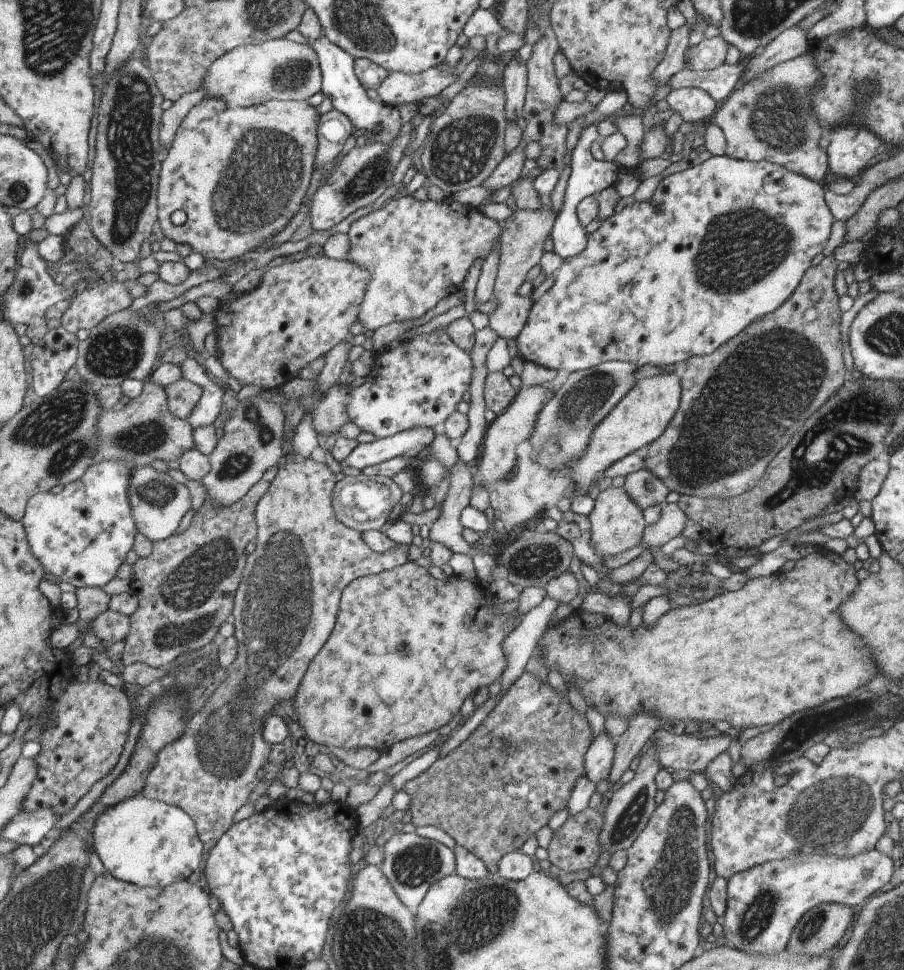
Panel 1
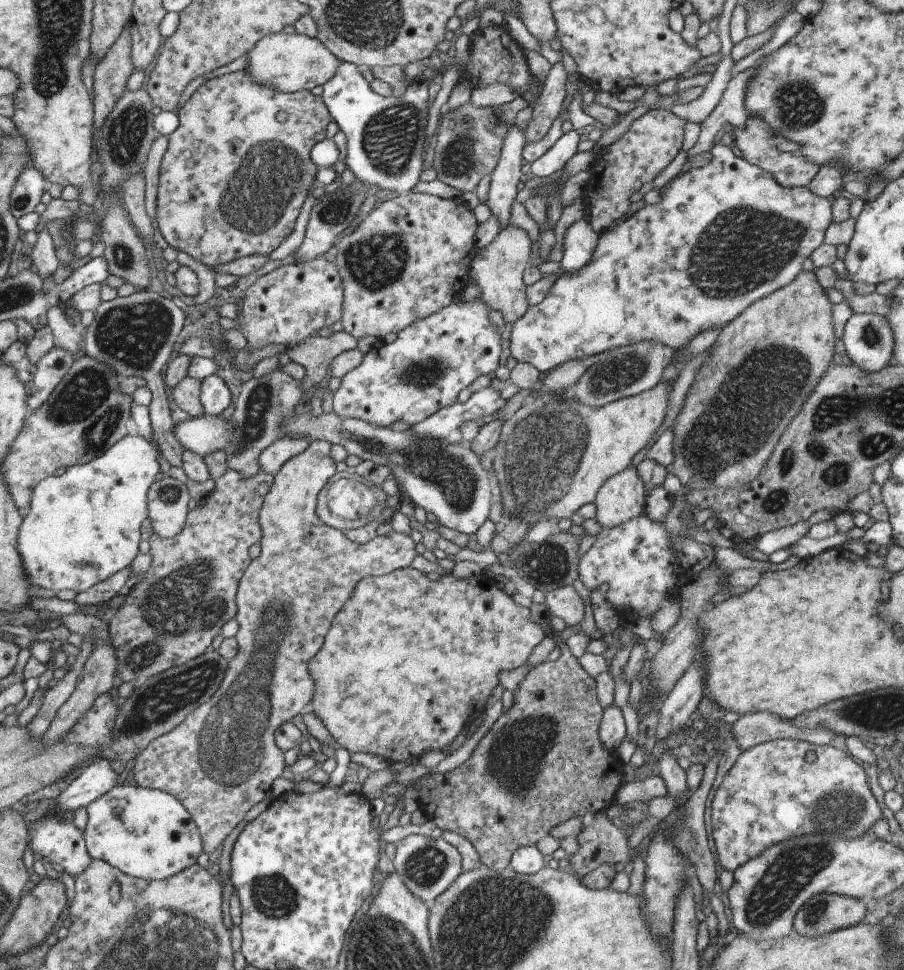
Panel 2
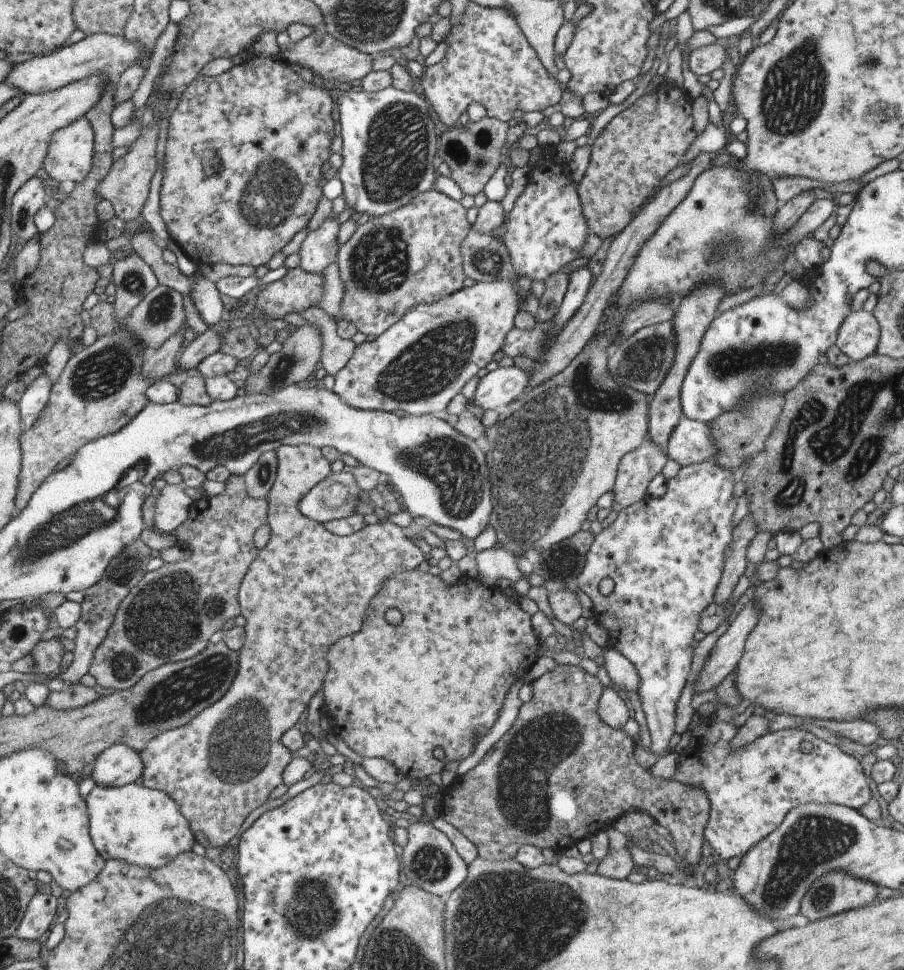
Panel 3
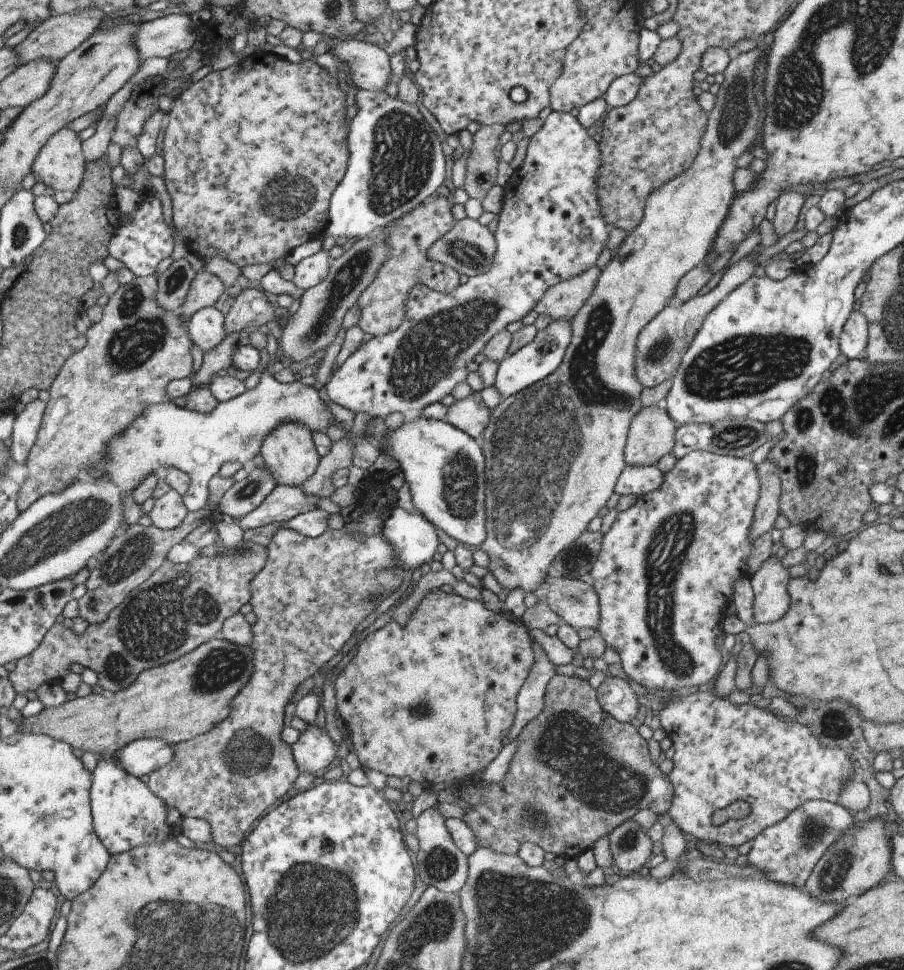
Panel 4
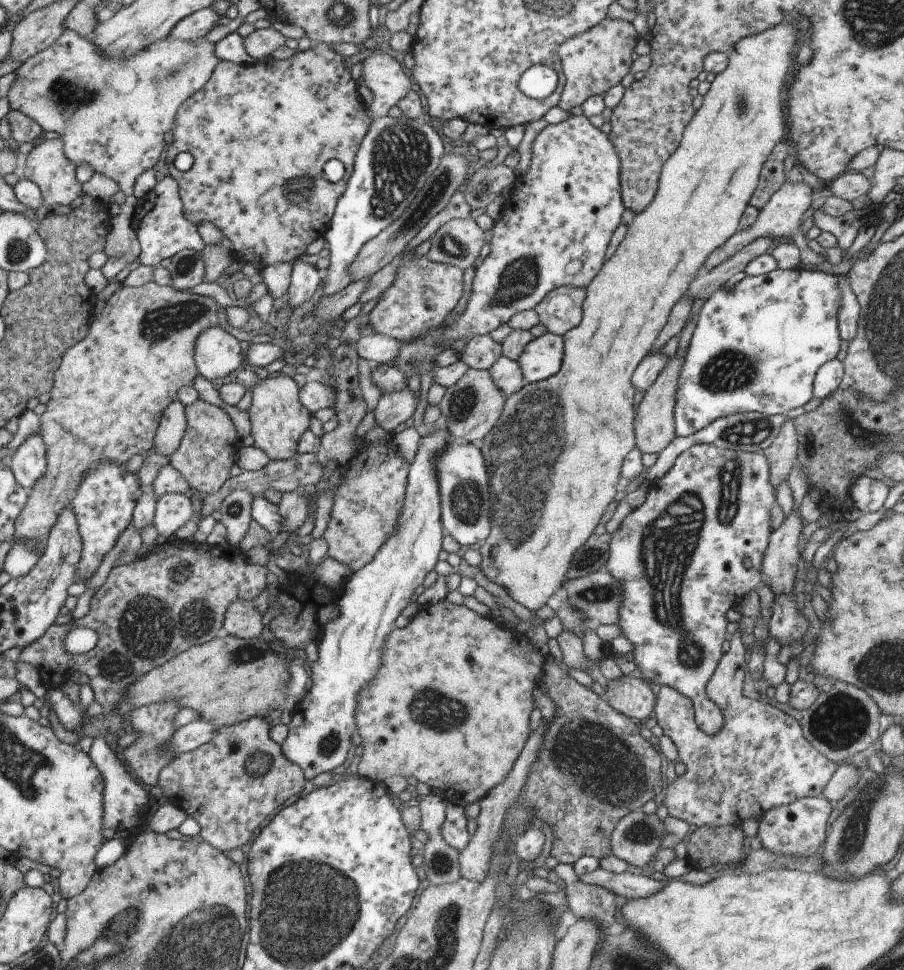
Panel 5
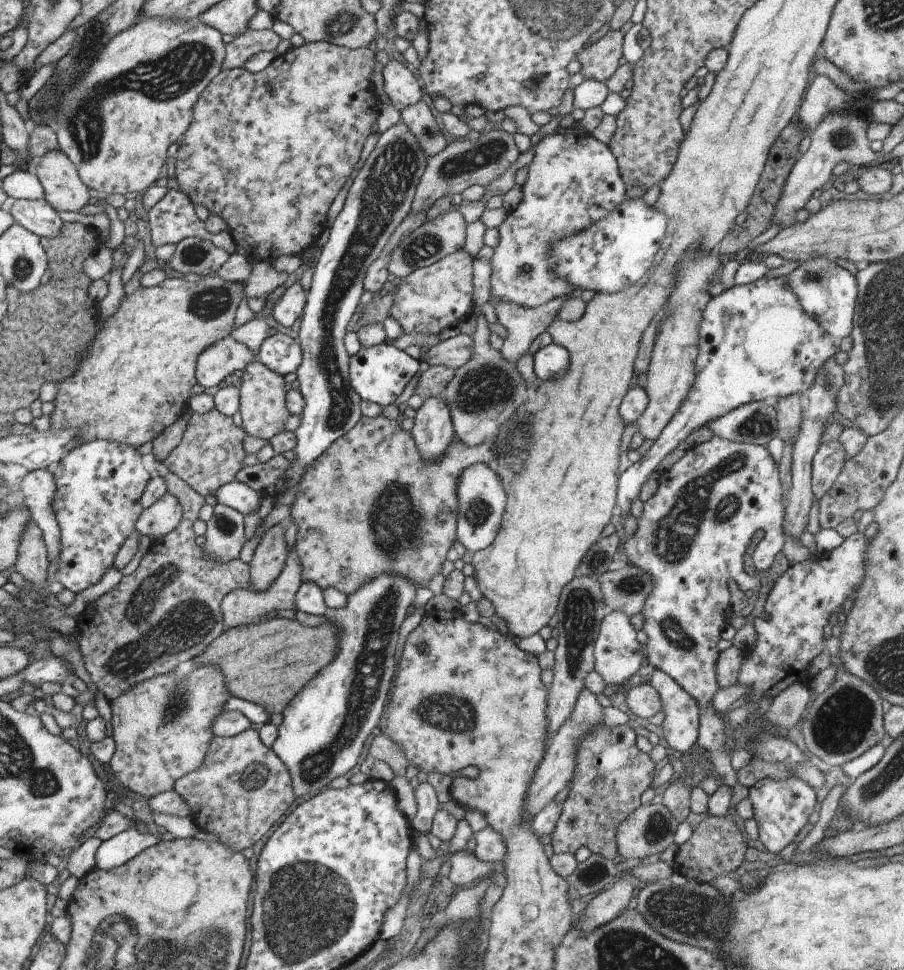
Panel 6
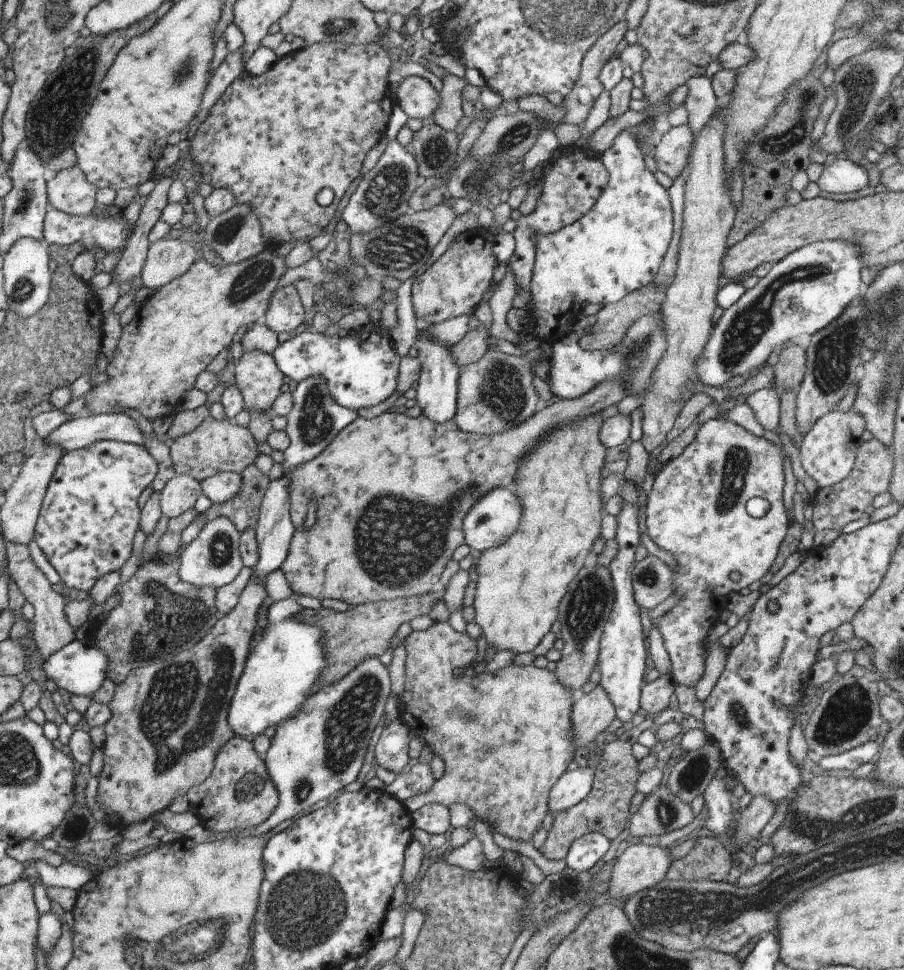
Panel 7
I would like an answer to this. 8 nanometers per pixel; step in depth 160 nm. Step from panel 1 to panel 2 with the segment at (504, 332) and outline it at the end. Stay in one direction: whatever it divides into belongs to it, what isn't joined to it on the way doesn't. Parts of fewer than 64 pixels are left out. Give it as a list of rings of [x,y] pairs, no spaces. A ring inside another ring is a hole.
[[[505,226],[503,230],[483,246],[469,262],[469,279],[475,280],[480,287],[480,299],[487,302],[491,310],[501,312],[504,323],[513,324],[528,310],[525,284],[522,282],[523,270],[530,261],[529,236],[517,226]]]

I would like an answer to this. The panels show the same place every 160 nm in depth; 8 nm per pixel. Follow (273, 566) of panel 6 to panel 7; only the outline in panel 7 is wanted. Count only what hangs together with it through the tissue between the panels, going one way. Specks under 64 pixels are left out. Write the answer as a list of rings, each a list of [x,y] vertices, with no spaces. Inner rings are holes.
[[[251,575],[246,579],[246,585],[241,591],[237,604],[222,618],[217,619],[215,624],[208,630],[208,633],[197,644],[194,644],[189,650],[177,652],[175,655],[162,657],[159,660],[152,660],[147,664],[141,665],[139,668],[131,671],[131,674],[127,674],[127,678],[124,678],[123,682],[115,685],[112,699],[108,703],[110,719],[103,726],[105,733],[105,743],[101,748],[103,767],[99,776],[97,776],[99,778],[99,795],[97,800],[109,812],[109,816],[103,819],[103,821],[120,828],[136,820],[152,818],[153,813],[169,806],[173,798],[185,794],[190,786],[198,785],[211,772],[219,747],[223,746],[227,739],[233,735],[232,730],[226,725],[226,716],[238,678],[243,670],[244,661],[248,655],[250,635],[253,634],[253,628],[257,624],[255,616],[257,616],[257,610],[259,610],[261,602],[265,600],[265,596],[267,596],[267,592],[265,591],[264,580],[257,575]]]

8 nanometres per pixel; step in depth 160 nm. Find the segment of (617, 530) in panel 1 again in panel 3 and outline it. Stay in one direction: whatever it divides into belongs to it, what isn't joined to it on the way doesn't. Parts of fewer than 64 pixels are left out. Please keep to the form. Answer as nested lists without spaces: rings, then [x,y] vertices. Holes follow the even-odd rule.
[[[648,437],[635,450],[623,454],[617,466],[615,484],[611,488],[611,511],[619,513],[625,506],[644,498],[647,485],[656,474],[661,473],[667,460],[666,452],[659,450]]]

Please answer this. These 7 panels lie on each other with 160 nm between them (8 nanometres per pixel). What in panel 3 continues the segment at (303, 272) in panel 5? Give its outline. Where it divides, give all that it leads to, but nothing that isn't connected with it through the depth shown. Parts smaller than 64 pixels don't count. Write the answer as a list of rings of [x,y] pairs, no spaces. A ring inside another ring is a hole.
[[[329,215],[317,230],[308,232],[296,252],[299,255],[299,268],[303,272],[322,274],[328,264],[335,261],[339,227],[339,220]]]

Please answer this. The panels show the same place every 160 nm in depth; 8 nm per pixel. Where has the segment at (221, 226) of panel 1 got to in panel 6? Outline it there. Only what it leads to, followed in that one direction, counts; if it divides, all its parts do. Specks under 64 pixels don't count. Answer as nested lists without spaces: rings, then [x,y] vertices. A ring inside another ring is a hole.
[[[325,41],[306,42],[297,47],[291,47],[284,54],[275,58],[261,72],[251,74],[244,68],[223,69],[216,74],[212,81],[199,94],[192,106],[192,119],[187,130],[179,140],[175,153],[174,183],[181,192],[185,193],[192,205],[201,205],[211,215],[219,215],[229,232],[235,250],[248,260],[249,263],[268,262],[272,263],[277,257],[298,255],[315,244],[316,239],[325,226],[325,214],[333,198],[353,172],[353,166],[359,160],[361,147],[366,137],[375,128],[375,120],[378,116],[380,101],[371,90],[369,80],[371,72],[376,72],[381,62],[381,55],[374,48],[345,49]]]

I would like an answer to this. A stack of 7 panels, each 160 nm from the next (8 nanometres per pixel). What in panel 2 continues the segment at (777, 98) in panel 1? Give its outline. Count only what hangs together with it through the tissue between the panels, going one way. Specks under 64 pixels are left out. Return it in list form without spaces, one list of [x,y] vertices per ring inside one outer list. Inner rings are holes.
[[[748,116],[743,128],[730,127],[729,132],[732,135],[735,147],[741,152],[742,158],[746,162],[757,166],[763,172],[771,174],[771,178],[780,186],[789,188],[793,188],[793,186],[807,186],[818,172],[819,167],[817,164],[807,162],[801,154],[797,154],[796,152],[779,152],[779,150],[771,144],[771,140],[777,137],[777,134],[773,134],[771,128],[769,128],[761,118]]]

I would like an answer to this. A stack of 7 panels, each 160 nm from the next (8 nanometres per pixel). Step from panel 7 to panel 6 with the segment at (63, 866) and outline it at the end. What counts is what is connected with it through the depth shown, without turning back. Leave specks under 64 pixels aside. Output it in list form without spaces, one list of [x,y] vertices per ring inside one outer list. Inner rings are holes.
[[[135,828],[117,833],[98,846],[95,867],[103,870],[118,867],[156,841],[154,835],[144,835]]]

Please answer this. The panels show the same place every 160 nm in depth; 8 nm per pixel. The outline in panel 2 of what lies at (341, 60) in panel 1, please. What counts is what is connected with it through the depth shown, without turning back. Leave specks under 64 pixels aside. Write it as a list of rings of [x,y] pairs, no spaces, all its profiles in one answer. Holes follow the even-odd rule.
[[[339,62],[335,74],[321,86],[321,101],[325,104],[331,119],[344,134],[346,139],[345,158],[342,166],[353,174],[357,182],[367,186],[376,185],[378,190],[389,190],[391,193],[407,194],[419,181],[421,166],[423,164],[423,144],[429,108],[428,84],[424,80],[409,82],[401,96],[392,95],[383,97],[372,92],[360,71],[352,63]]]

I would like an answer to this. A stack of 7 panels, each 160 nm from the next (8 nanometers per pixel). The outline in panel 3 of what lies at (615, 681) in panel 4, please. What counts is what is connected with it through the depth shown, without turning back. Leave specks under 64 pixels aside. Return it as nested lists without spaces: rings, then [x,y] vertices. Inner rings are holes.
[[[611,687],[603,688],[595,710],[598,718],[601,718],[610,728],[615,729],[622,729],[632,716],[626,699]]]

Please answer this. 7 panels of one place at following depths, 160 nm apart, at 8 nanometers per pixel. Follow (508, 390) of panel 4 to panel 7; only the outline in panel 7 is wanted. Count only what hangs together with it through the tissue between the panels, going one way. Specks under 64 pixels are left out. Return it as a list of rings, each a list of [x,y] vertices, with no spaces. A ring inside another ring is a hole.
[[[657,306],[650,315],[639,317],[623,335],[622,341],[612,347],[611,351],[586,351],[578,345],[578,334],[567,331],[561,338],[550,342],[551,355],[548,358],[548,385],[555,400],[573,400],[584,395],[592,386],[607,377],[619,377],[628,390],[627,393],[639,395],[638,408],[629,413],[632,420],[631,438],[639,438],[642,430],[641,400],[648,389],[651,371],[659,357],[664,353],[666,337],[660,322],[660,308]]]

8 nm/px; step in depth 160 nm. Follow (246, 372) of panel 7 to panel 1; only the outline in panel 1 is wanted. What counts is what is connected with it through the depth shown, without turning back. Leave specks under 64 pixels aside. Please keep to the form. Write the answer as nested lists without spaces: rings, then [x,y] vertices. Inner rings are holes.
[[[296,458],[293,462],[288,462],[283,465],[276,466],[277,473],[267,491],[255,508],[254,516],[256,519],[256,534],[255,534],[255,551],[248,556],[245,564],[245,569],[242,572],[241,580],[235,595],[233,598],[233,607],[229,622],[234,626],[233,635],[236,638],[236,655],[234,656],[233,662],[229,668],[219,668],[218,679],[213,684],[214,692],[205,701],[200,710],[193,713],[188,719],[184,733],[170,745],[165,746],[159,751],[158,757],[156,758],[155,764],[146,776],[144,787],[140,792],[147,798],[168,804],[175,805],[180,808],[193,822],[197,831],[199,840],[205,844],[205,842],[213,842],[217,840],[231,824],[233,814],[246,804],[247,796],[251,794],[255,784],[259,781],[255,778],[255,772],[262,768],[265,761],[269,760],[270,746],[268,745],[260,735],[262,724],[267,715],[272,713],[271,706],[277,704],[277,702],[284,702],[291,700],[295,694],[296,688],[299,686],[301,677],[306,671],[307,665],[311,662],[311,659],[319,652],[319,649],[323,646],[323,643],[327,640],[331,628],[335,623],[335,616],[337,616],[337,606],[340,600],[341,592],[357,578],[362,578],[368,575],[377,575],[381,572],[387,572],[396,568],[397,566],[407,563],[408,556],[408,545],[406,541],[402,541],[400,546],[395,546],[393,550],[389,552],[374,552],[367,547],[367,544],[361,540],[361,533],[357,530],[351,530],[347,526],[343,526],[341,522],[337,522],[331,510],[331,492],[335,488],[335,476],[331,470],[321,462],[305,458]]]

